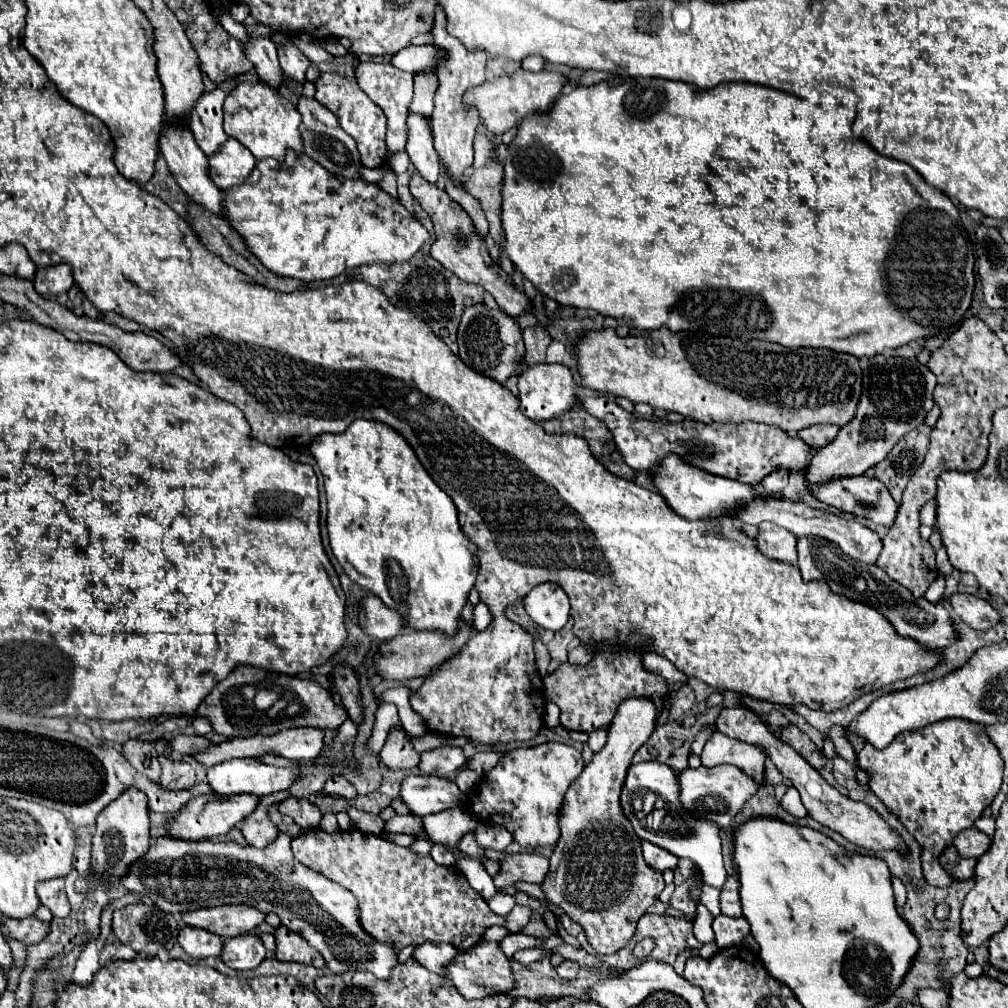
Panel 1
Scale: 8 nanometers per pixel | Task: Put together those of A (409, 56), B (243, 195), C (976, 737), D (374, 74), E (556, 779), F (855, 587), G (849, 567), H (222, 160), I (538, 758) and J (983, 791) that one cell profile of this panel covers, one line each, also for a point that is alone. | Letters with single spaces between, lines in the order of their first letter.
A
B
C J
D
E I
F G
H

